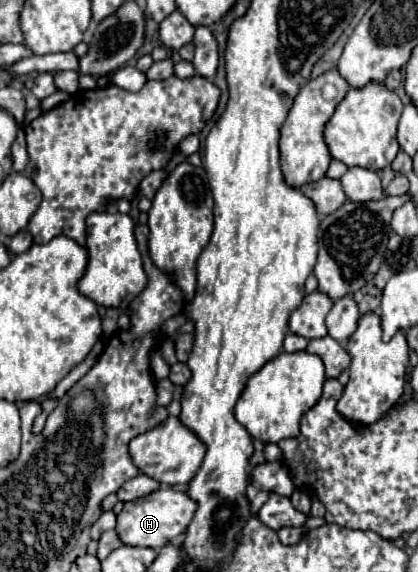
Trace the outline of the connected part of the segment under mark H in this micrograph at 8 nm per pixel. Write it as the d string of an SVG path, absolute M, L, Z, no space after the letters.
M161 486L157 492L143 496L139 500L127 502L123 510L117 514L117 534L119 540L127 546L143 546L143 548L163 548L173 540L175 536L181 536L185 528L189 526L193 514L197 510L197 504L181 490L175 490L171 486Z

